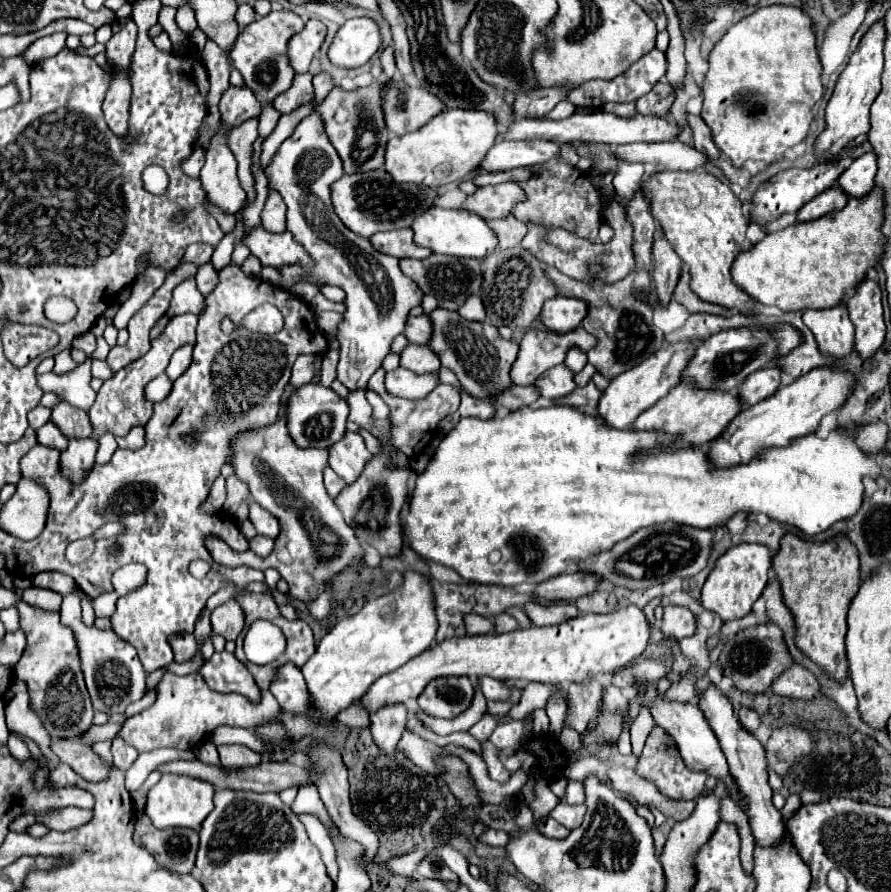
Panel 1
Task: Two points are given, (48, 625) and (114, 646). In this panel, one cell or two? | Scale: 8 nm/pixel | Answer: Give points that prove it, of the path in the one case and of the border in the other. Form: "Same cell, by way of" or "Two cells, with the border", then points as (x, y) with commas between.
Two cells, with the border (60, 611), (62, 625), (69, 627), (73, 631), (84, 681), (95, 711)

